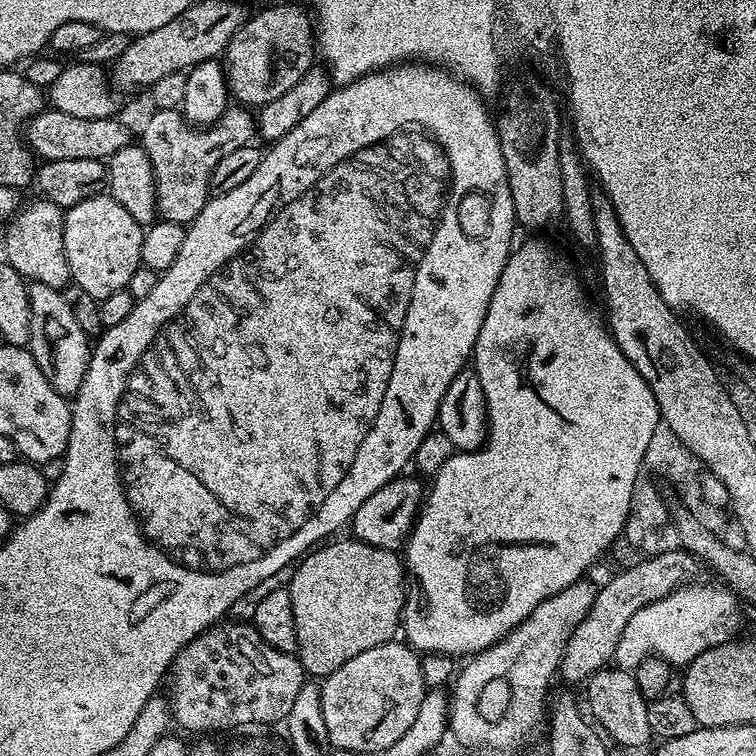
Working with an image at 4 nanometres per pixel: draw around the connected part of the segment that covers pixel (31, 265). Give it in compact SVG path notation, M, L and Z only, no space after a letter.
M36 198L29 208L28 205L21 207L3 229L3 259L10 266L14 266L14 270L18 270L18 274L25 281L61 290L68 287L72 275L70 262L66 262L64 214L65 209L59 208L54 202Z

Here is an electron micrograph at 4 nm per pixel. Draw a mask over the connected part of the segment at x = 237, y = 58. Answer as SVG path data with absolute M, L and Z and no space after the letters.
M276 4L245 19L244 25L230 38L224 49L222 63L228 74L228 91L237 105L259 110L266 102L274 102L306 70L314 66L318 45L314 39L314 20L307 7L296 4Z

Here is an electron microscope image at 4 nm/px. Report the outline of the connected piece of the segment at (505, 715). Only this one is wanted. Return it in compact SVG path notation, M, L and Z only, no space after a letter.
M587 579L579 580L576 584L566 586L566 590L546 598L546 602L534 606L534 610L519 626L507 632L498 642L494 642L494 646L476 653L465 663L468 665L461 672L459 669L455 673L454 683L450 688L448 723L451 735L456 735L458 743L465 744L468 748L481 748L484 752L512 752L527 742L528 735L539 724L541 727L542 715L549 699L548 687L552 684L552 676L554 680L559 673L564 647L572 637L572 629L578 626L578 622L582 622L582 618L586 618L596 597L597 585L588 583Z

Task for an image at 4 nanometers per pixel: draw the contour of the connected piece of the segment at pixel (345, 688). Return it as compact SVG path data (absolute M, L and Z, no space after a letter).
M393 638L382 646L374 646L374 650L362 650L362 654L350 658L343 666L338 666L338 670L323 677L320 684L322 718L326 722L326 734L330 734L333 748L350 750L353 754L382 754L394 746L394 742L398 742L398 738L402 738L402 734L406 734L407 728L414 723L414 718L418 718L418 706L422 706L425 691L420 656L411 644Z

